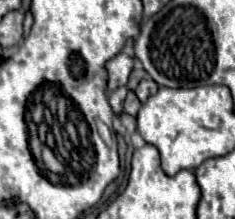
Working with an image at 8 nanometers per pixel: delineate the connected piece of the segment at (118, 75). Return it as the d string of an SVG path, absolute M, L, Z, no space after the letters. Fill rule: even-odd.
M124 52L114 56L106 64L106 70L108 70L108 92L112 92L112 90L116 90L120 86L126 86L132 68L134 68L134 58L126 56Z

